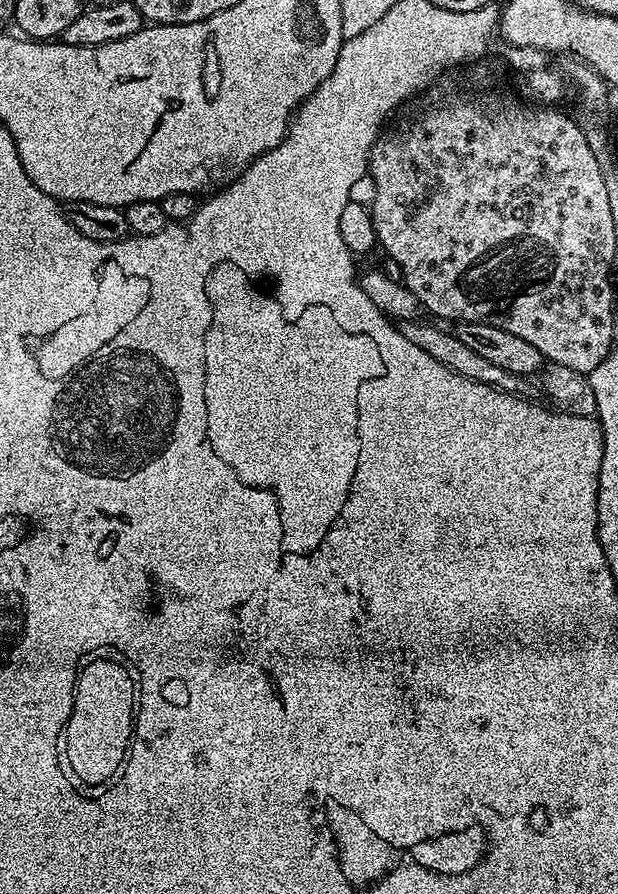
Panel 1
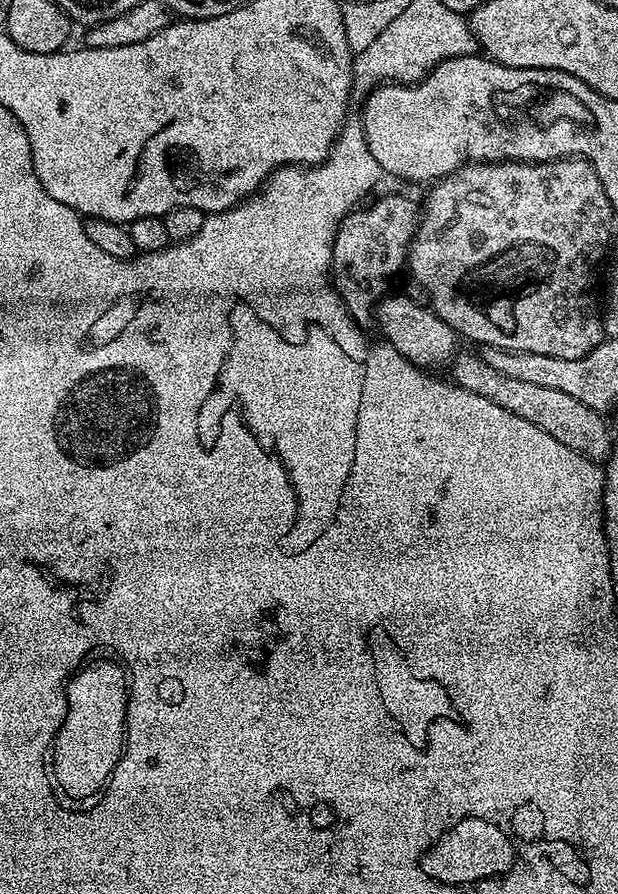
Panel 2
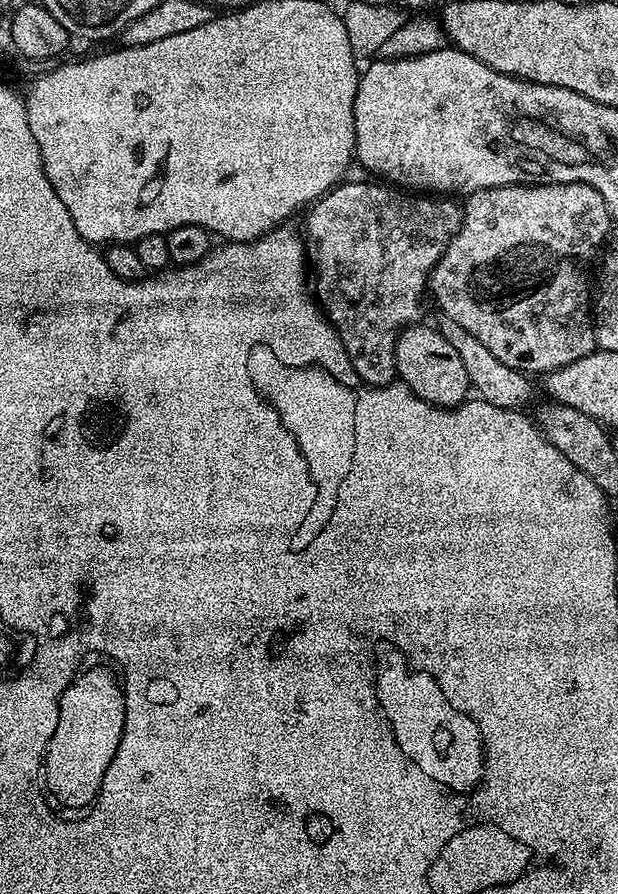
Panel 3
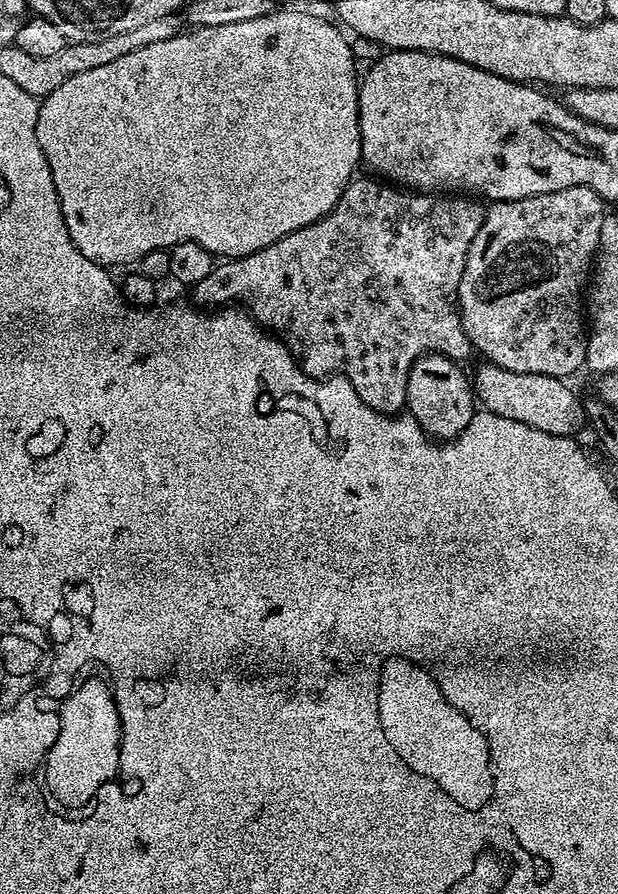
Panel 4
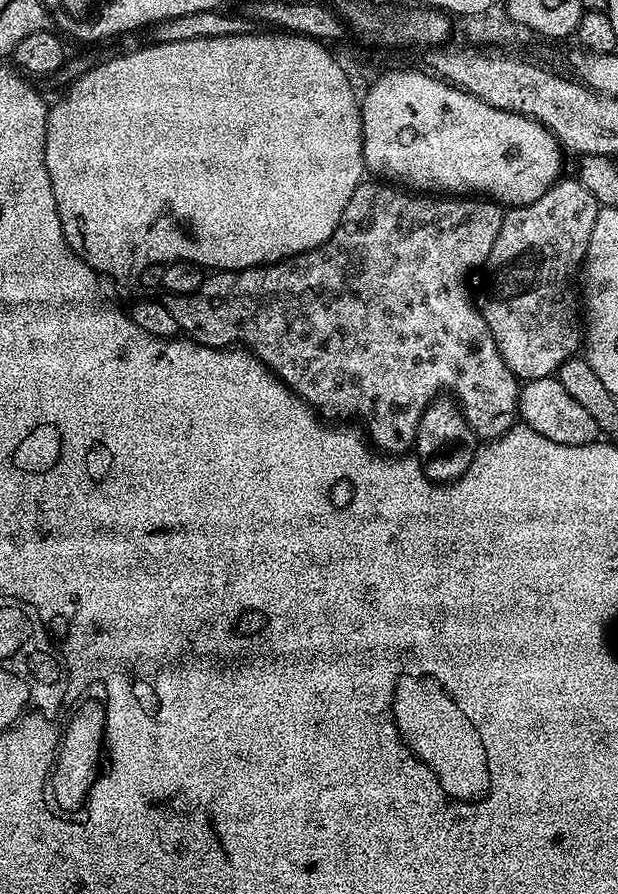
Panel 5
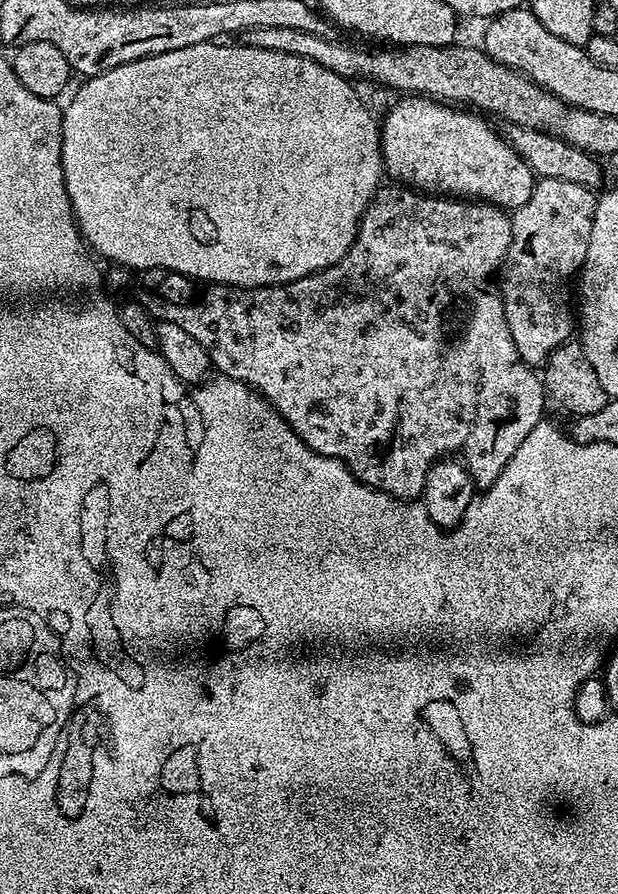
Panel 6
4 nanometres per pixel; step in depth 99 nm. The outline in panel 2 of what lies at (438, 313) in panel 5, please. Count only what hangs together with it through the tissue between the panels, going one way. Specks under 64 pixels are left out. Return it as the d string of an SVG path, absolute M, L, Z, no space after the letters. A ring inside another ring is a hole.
M380 196L376 201L373 202L373 204L366 204L367 203L349 212L348 215L344 217L344 220L340 224L339 228L336 229L334 246L332 247L332 270L330 273L332 277L332 286L336 289L336 292L340 296L340 301L342 301L348 308L348 312L351 314L353 320L355 320L356 323L361 326L367 325L366 322L368 319L370 321L373 319L374 309L376 308L377 304L380 303L385 293L389 291L388 283L390 283L400 271L402 273L405 271L406 261L408 258L408 247L410 247L412 244L412 239L414 239L416 236L416 226L418 223L418 204L416 208L415 202L412 201L408 196Z

